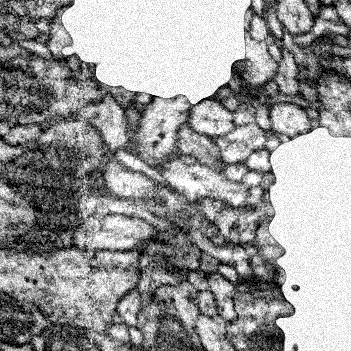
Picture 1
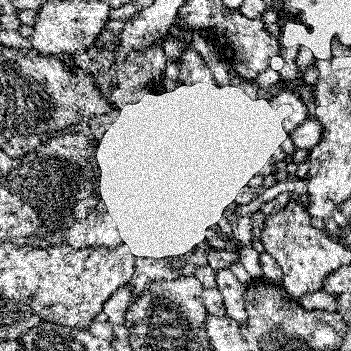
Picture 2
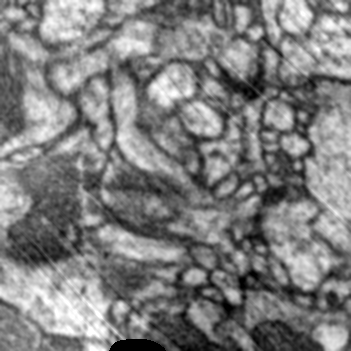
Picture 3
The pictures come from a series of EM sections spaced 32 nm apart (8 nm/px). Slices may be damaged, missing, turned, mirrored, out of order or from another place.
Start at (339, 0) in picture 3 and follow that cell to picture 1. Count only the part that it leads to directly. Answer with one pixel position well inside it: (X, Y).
(328, 22)

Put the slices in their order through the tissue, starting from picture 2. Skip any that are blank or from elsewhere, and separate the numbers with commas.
2, 1, 3

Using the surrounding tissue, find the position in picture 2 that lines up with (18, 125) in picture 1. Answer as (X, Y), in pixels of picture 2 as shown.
(17, 136)

